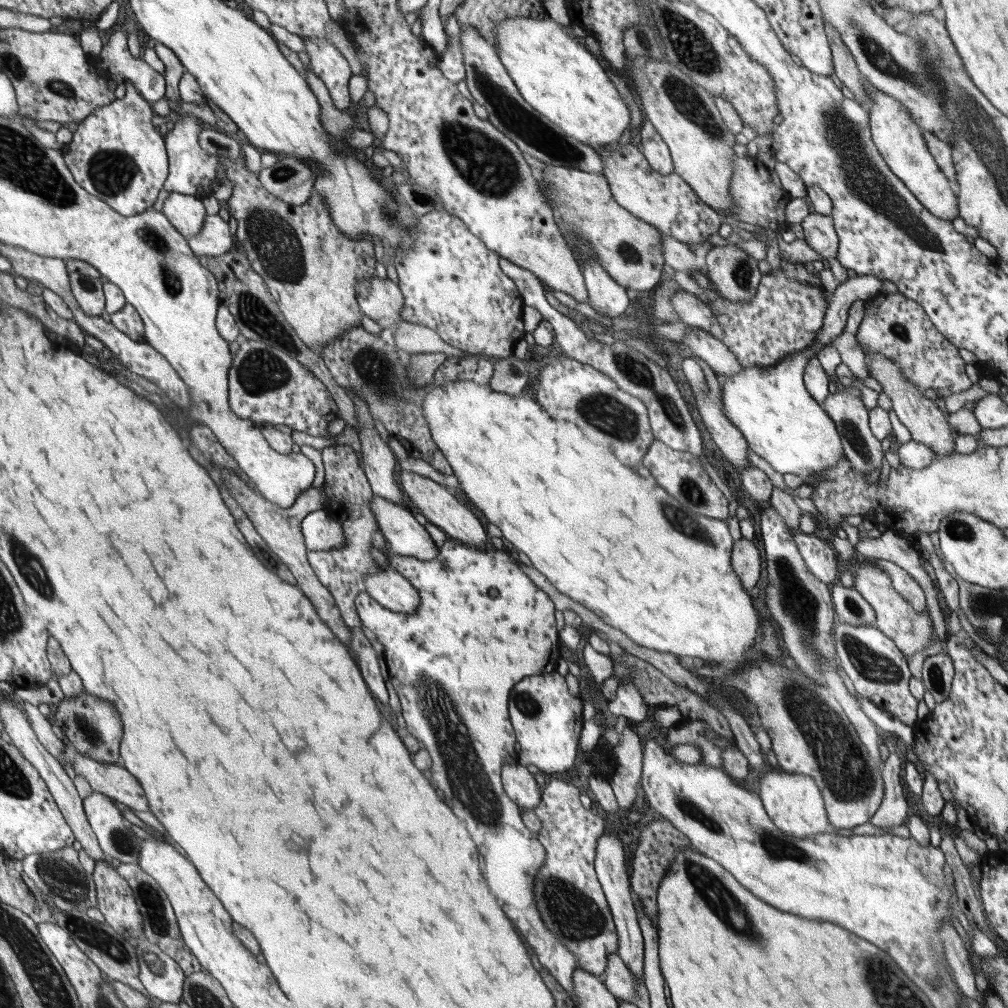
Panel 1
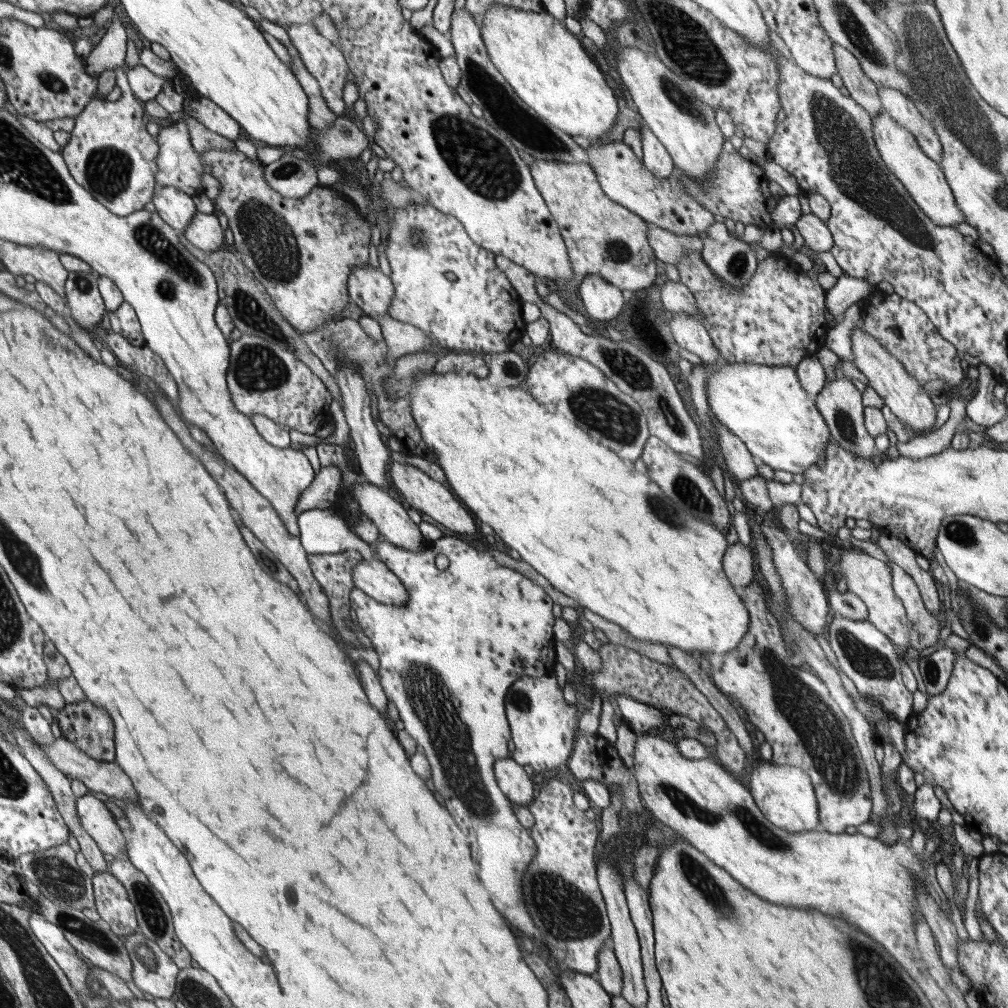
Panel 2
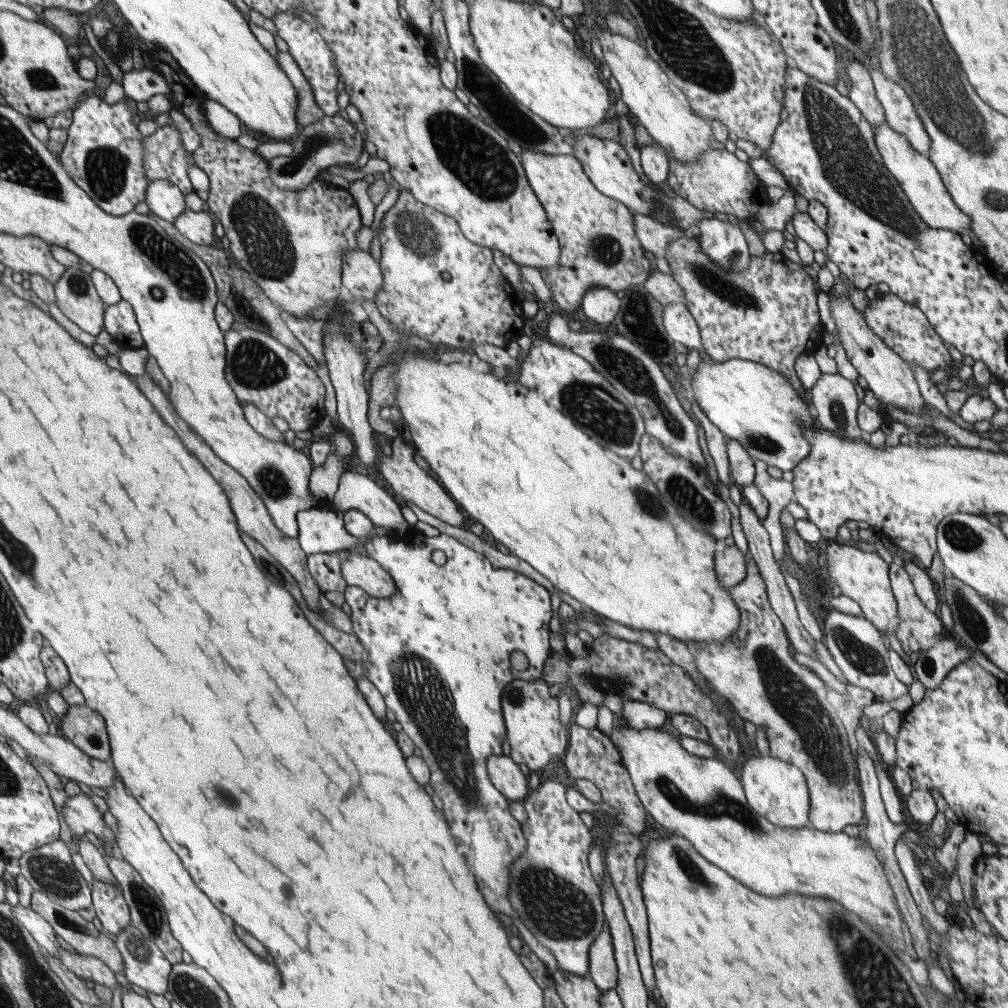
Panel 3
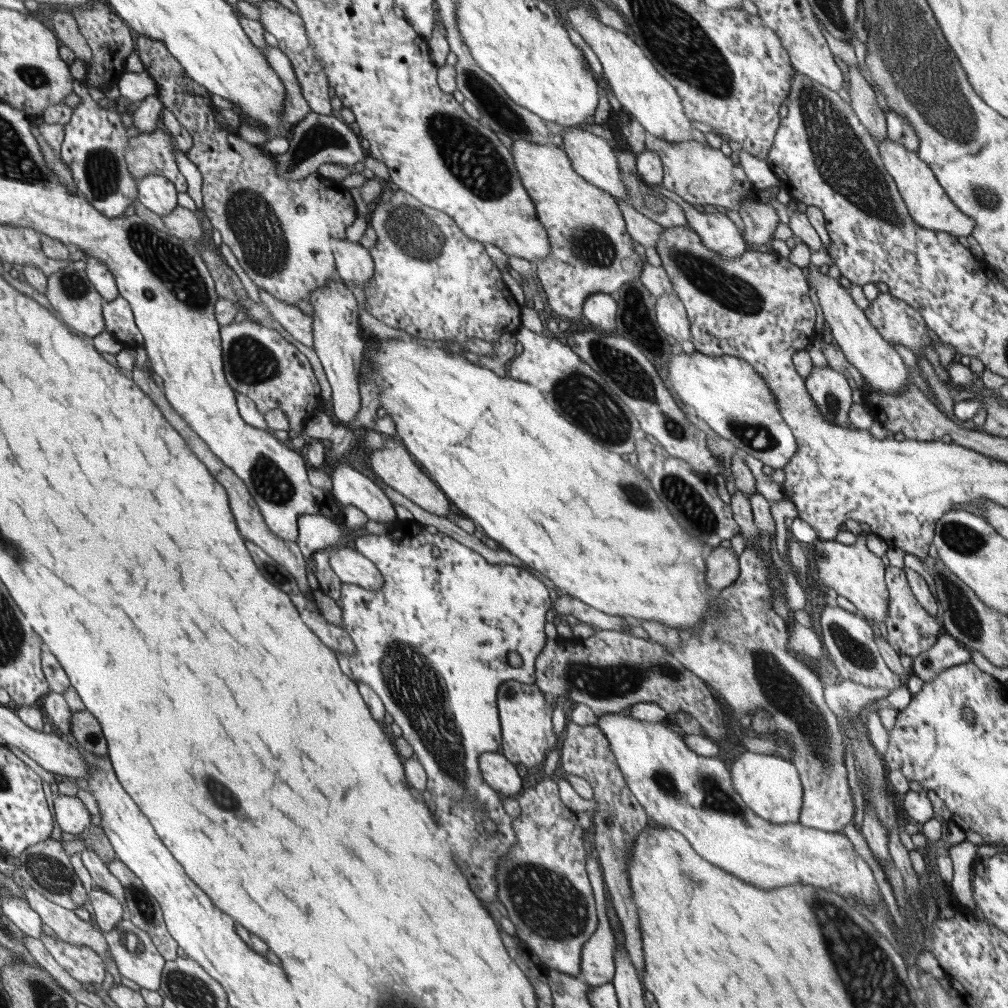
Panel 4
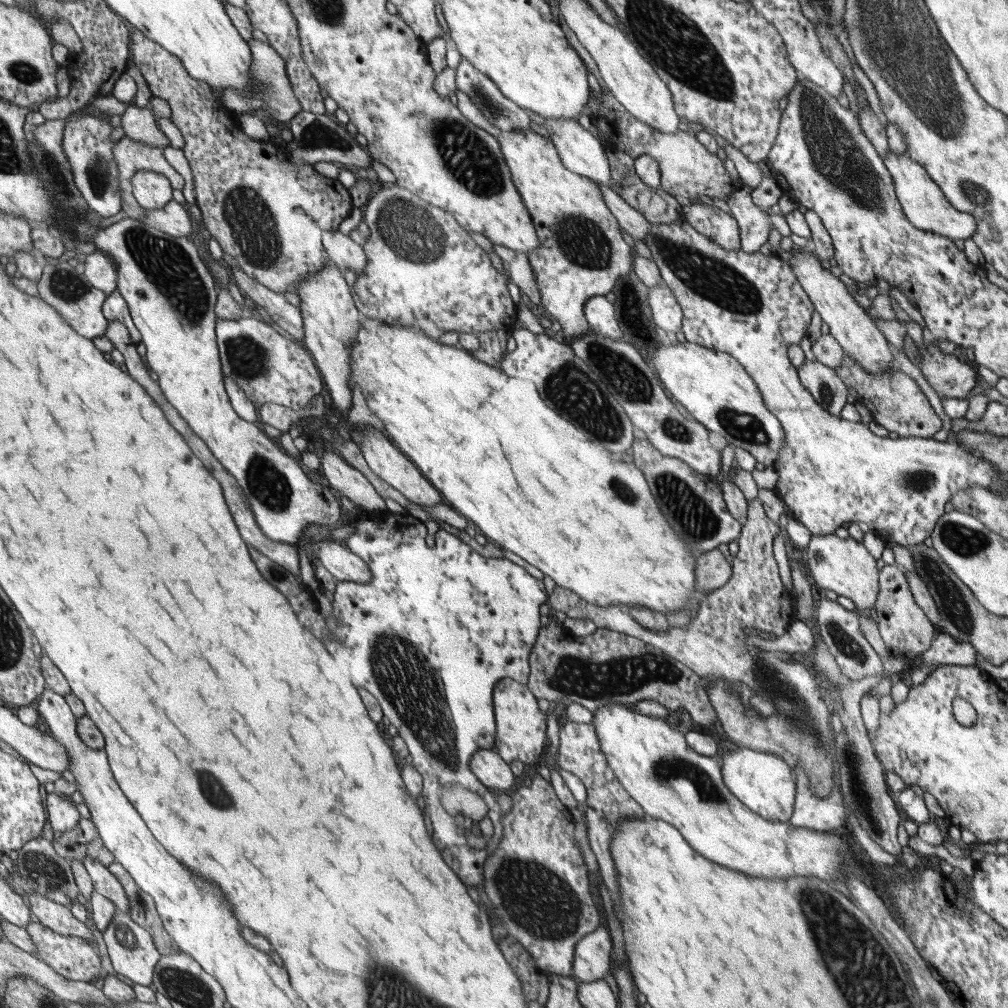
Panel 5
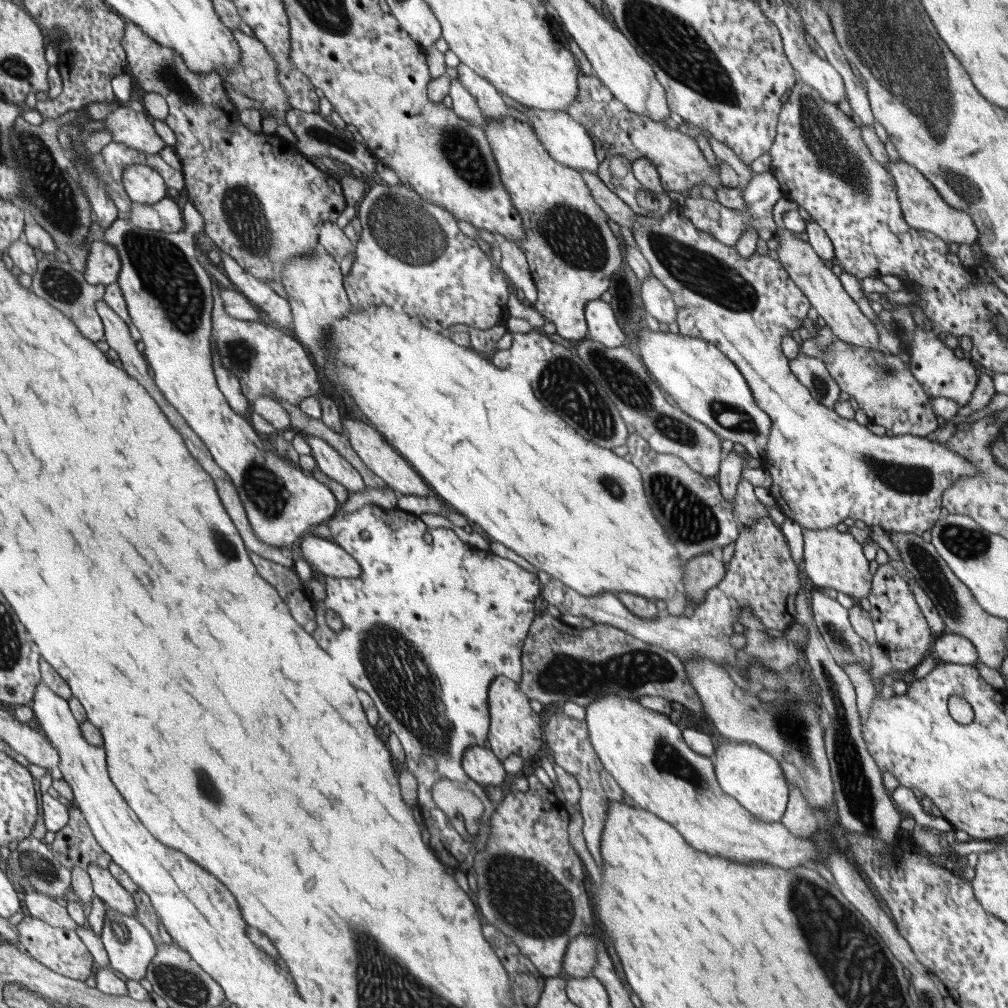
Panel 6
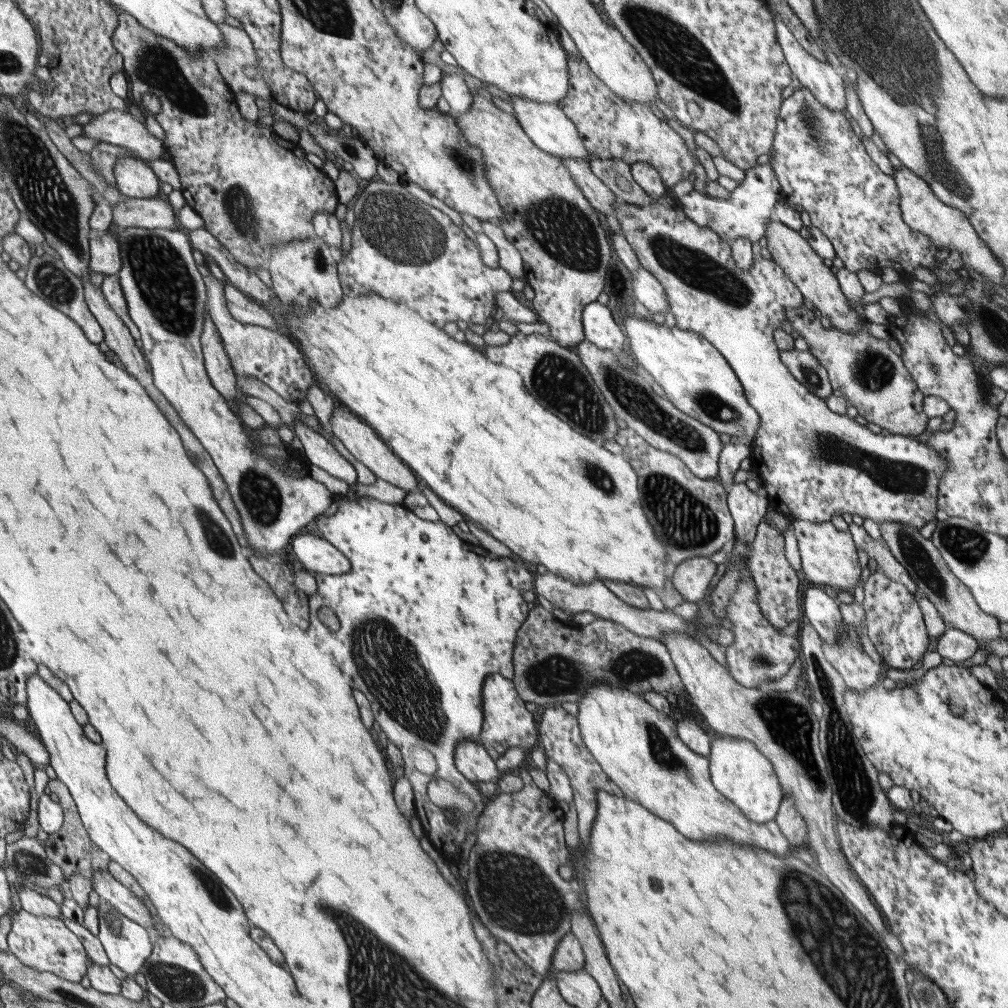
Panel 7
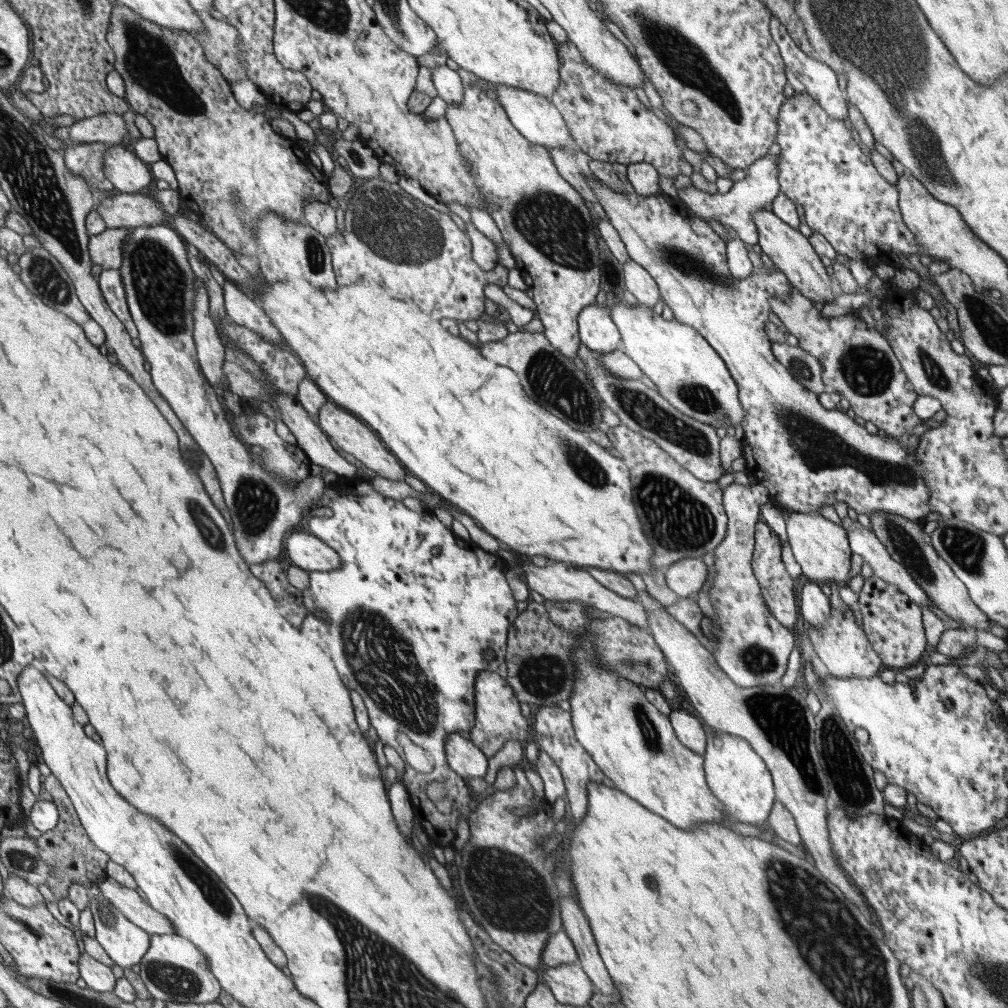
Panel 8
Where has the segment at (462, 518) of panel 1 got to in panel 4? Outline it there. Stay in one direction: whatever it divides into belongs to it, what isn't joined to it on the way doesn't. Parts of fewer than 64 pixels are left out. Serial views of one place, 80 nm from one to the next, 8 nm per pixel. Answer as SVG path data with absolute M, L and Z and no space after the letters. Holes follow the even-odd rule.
M384 437L384 447L382 449L372 449L370 466L372 466L377 476L390 488L393 488L396 492L400 492L400 494L409 498L414 504L418 504L420 508L426 510L426 512L444 517L447 514L452 514L452 506L450 506L445 492L440 490L439 485L416 462L414 456L407 449L400 437Z

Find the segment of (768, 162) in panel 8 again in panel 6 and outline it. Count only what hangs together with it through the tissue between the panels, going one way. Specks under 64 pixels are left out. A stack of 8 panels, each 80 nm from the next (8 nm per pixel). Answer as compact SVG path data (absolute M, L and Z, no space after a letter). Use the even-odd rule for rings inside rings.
M770 171L764 173L754 172L752 175L752 180L744 183L743 192L741 192L746 201L745 208L728 208L718 201L713 202L704 199L704 197L694 199L687 196L683 206L684 216L691 219L700 230L715 235L726 246L734 247L742 233L748 229L756 229L759 232L759 238L765 241L776 238L775 234L778 228L774 222L773 213L778 204L785 203L780 183Z

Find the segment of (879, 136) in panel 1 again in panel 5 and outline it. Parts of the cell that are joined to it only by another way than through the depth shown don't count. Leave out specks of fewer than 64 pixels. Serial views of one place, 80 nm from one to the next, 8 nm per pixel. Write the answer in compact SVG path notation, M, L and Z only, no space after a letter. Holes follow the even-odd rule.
M888 151L883 161L893 178L895 184L895 193L902 205L904 214L908 220L920 230L933 232L951 239L966 240L970 238L977 230L975 218L968 213L960 212L953 207L942 189L932 180L927 170L916 161L913 161L904 153L894 154Z

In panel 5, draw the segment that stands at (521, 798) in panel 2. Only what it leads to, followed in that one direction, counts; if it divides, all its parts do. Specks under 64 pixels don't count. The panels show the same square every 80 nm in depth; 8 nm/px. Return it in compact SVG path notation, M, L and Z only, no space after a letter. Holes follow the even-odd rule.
M481 749L471 757L472 774L492 791L512 790L516 778L508 762L504 762L494 750Z

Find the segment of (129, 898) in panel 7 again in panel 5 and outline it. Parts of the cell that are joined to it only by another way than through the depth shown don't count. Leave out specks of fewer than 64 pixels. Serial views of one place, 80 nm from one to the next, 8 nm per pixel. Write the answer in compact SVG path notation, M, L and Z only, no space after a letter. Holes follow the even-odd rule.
M86 857L82 863L91 876L94 891L110 899L118 911L128 913L130 908L128 896L109 868L90 857Z

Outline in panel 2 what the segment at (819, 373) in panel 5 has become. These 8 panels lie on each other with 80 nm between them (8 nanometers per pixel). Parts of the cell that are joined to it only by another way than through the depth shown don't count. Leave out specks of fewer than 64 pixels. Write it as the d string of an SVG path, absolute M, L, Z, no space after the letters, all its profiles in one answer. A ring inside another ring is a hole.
M838 379L832 383L826 383L824 388L815 400L816 408L820 416L824 418L824 423L830 428L833 440L847 450L850 454L869 458L879 455L874 443L874 437L866 430L864 424L864 406L862 404L862 394L854 387L850 379Z

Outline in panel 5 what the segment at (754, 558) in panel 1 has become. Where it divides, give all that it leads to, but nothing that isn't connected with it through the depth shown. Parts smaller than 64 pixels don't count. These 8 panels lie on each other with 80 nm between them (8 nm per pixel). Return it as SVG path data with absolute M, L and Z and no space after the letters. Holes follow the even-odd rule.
M718 549L697 554L695 589L704 593L724 586L733 575L733 566Z

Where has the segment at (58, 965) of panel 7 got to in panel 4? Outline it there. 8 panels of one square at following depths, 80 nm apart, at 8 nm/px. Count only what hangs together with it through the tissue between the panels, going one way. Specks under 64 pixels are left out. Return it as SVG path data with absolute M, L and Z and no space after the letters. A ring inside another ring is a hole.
M43 934L40 940L56 962L83 985L85 983L101 984L106 980L106 966L102 961L103 957L89 946L68 944L46 934Z

